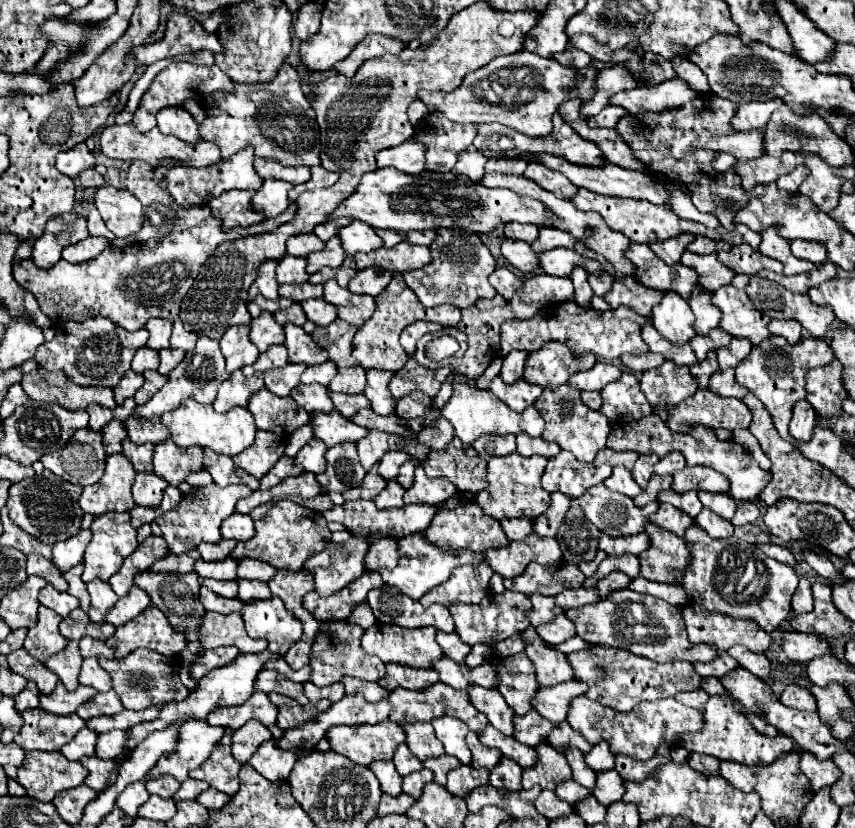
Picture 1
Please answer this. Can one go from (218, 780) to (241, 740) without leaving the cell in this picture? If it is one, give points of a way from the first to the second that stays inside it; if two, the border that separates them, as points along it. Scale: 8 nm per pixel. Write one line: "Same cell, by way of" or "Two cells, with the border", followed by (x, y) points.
Two cells, with the border (234, 730), (234, 733), (231, 737), (231, 751), (234, 755), (234, 758), (236, 758), (236, 760), (238, 762), (241, 762), (243, 765)

